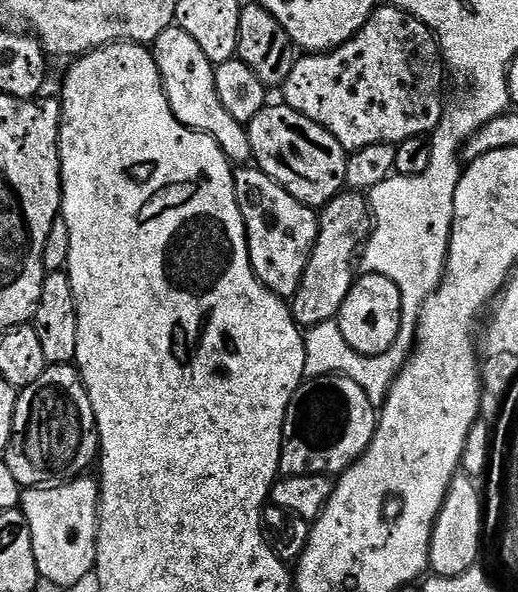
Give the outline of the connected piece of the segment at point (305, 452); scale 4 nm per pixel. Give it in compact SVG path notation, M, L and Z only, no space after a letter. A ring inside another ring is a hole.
M332 373L302 382L288 403L282 432L279 474L341 475L364 455L378 426L379 410L364 395L364 387L347 374Z

